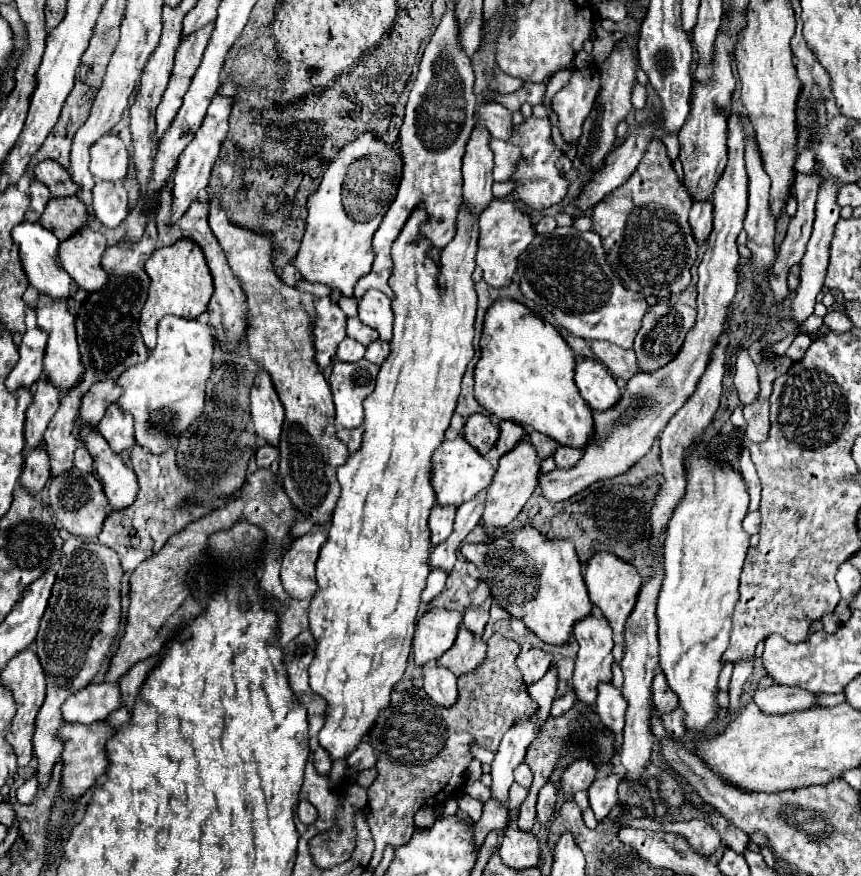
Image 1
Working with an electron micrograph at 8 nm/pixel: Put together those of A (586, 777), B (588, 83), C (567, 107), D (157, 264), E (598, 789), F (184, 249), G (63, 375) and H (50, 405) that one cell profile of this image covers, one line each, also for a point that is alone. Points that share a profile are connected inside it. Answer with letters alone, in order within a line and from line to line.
A
B C
D F
E
G
H

